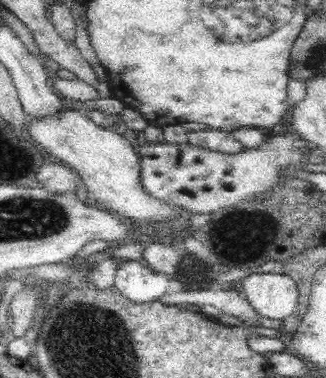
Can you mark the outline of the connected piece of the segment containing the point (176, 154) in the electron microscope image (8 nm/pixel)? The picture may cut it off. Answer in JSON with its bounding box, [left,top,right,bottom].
[139,133,307,215]

